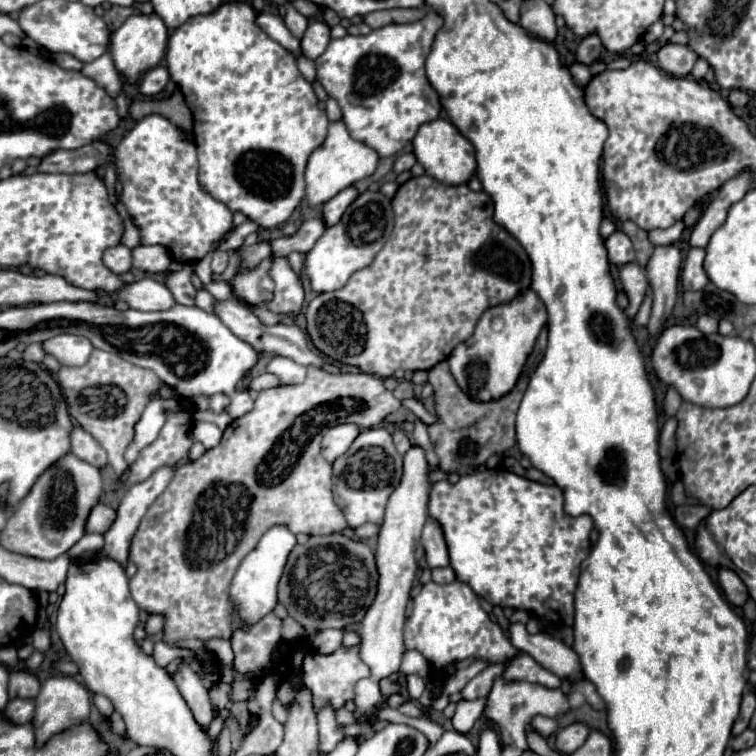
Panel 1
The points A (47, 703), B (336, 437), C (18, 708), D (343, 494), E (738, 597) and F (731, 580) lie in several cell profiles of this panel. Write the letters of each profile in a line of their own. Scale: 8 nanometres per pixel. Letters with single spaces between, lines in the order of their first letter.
A
B
C
D
E F

